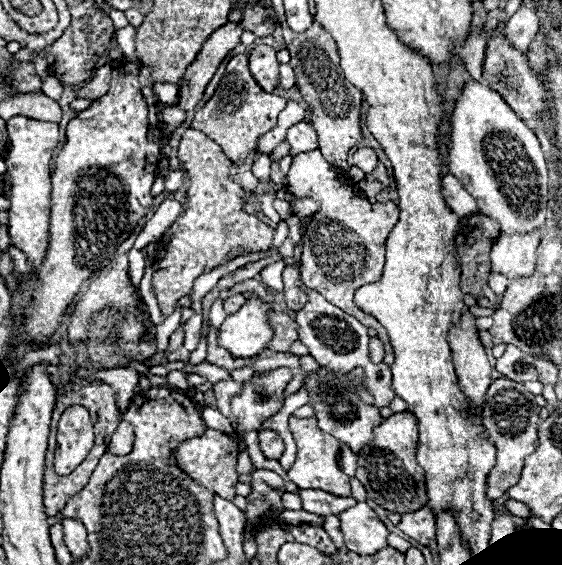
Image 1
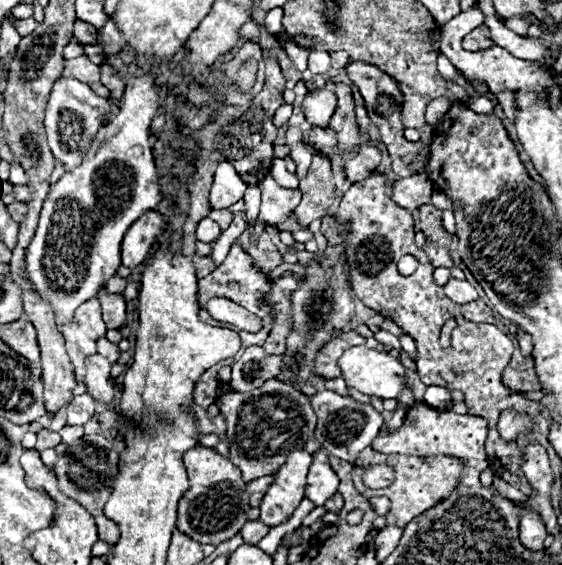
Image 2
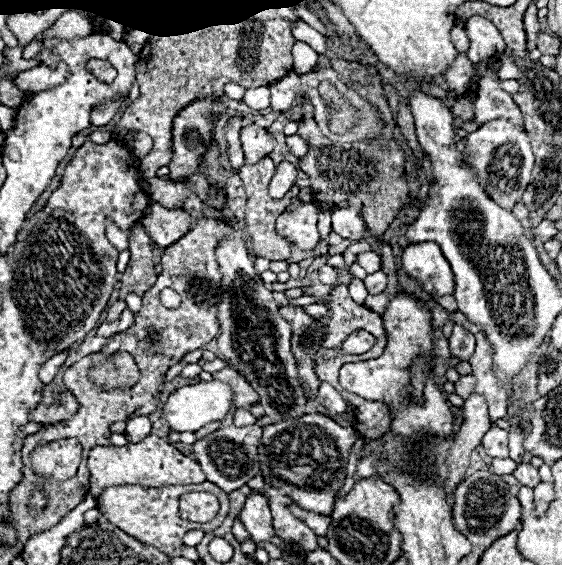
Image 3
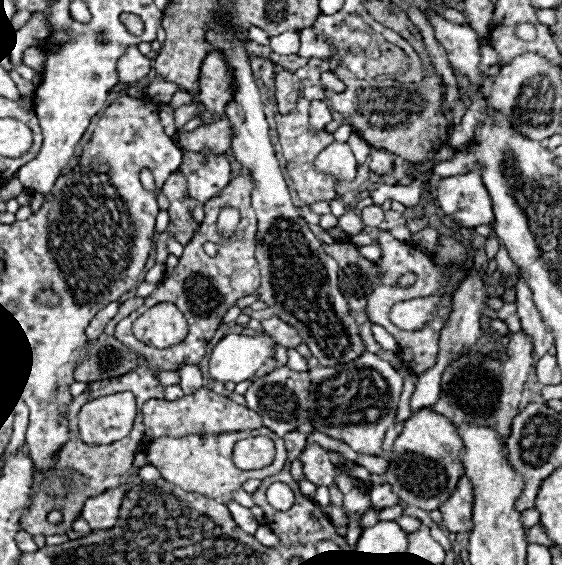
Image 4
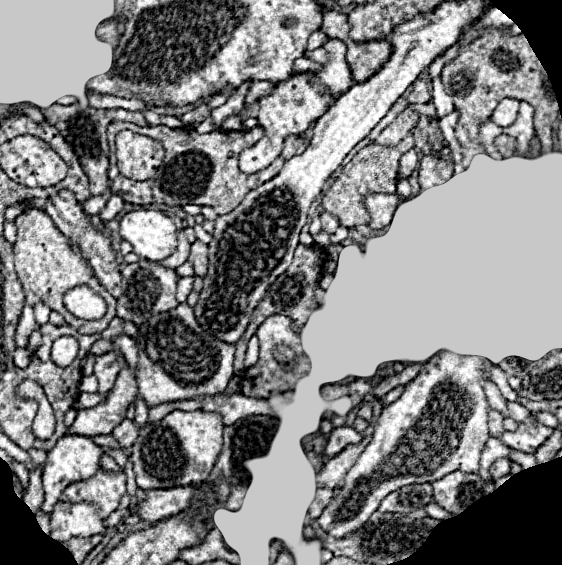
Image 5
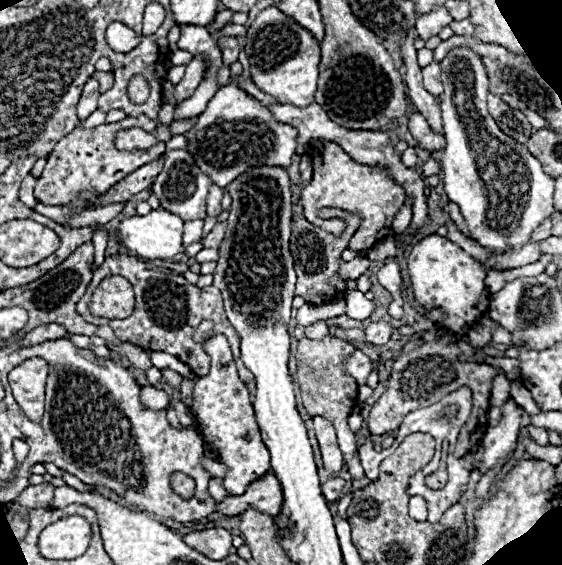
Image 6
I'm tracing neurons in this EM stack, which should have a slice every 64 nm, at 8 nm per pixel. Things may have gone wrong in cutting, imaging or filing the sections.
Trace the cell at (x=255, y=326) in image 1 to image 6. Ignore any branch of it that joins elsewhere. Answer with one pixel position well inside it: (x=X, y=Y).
(x=158, y=233)

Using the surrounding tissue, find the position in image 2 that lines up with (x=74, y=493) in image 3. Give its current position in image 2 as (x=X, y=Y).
(x=502, y=460)

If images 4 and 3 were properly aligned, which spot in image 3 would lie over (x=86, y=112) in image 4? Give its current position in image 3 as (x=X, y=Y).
(x=53, y=153)

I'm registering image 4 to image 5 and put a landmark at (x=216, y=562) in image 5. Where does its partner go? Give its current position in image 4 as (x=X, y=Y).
(x=542, y=487)

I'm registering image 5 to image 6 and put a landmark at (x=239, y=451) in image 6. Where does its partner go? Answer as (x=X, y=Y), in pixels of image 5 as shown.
(x=323, y=78)

